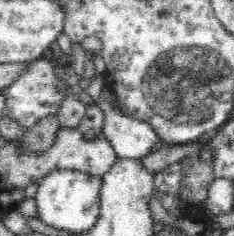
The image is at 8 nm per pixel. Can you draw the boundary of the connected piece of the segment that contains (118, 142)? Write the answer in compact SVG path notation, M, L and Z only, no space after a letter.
M102 96L98 106L105 115L102 132L119 159L143 159L161 145L159 135L149 123L115 112Z

